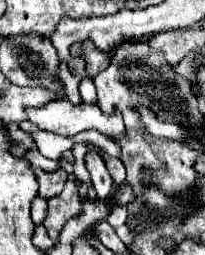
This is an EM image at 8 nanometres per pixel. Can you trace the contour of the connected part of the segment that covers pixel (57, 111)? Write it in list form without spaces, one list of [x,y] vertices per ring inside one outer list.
[[[68,99],[50,101],[36,109],[26,109],[28,121],[34,123],[40,131],[50,131],[64,137],[74,137],[86,129],[98,129],[108,137],[124,135],[122,115],[104,115],[98,105],[78,105],[74,107]]]

